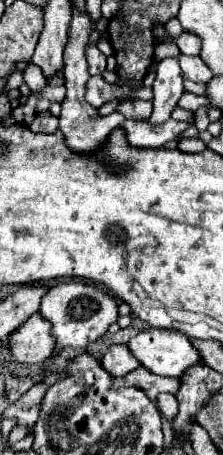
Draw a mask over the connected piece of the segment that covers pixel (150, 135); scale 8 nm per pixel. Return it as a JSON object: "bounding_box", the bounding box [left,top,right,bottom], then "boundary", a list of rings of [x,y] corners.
{"bounding_box":[121,119,195,147],"boundary":[[[169,119],[161,125],[151,125],[149,121],[125,121],[121,127],[127,131],[127,141],[135,147],[163,147],[167,141],[179,139],[185,129],[195,125],[195,121],[179,123]]]}

